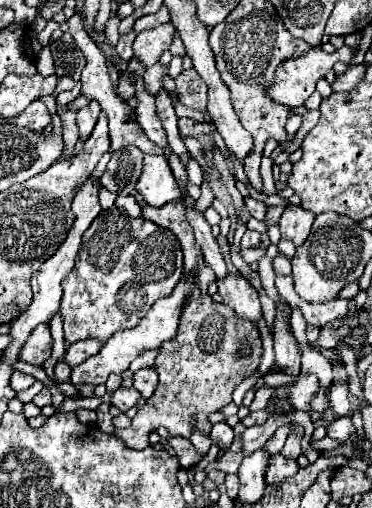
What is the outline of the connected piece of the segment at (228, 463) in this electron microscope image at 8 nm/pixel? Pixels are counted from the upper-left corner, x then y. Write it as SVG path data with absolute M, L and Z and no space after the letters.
M236 438L232 442L232 446L220 456L220 460L210 464L210 468L218 468L218 470L222 470L226 474L236 474L242 458L244 458L244 454L242 454L242 446L240 446L240 438Z

